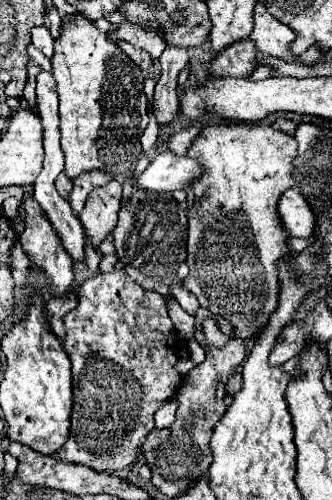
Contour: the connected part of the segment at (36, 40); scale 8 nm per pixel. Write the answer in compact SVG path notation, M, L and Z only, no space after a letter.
M41 25L41 27L35 27L33 31L31 31L31 39L33 39L33 45L45 55L45 57L53 57L53 37L51 37L51 33L49 33L49 29L45 27L45 25Z

